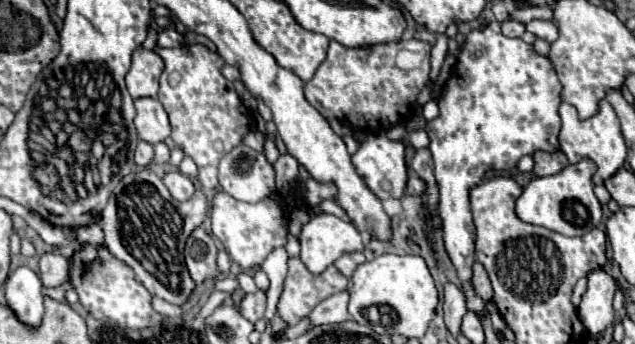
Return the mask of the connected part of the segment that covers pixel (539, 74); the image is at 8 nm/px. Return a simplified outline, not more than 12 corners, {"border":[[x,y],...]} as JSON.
{"border":[[474,29],[426,123],[466,305],[468,191],[560,151],[562,85],[534,45]]}

